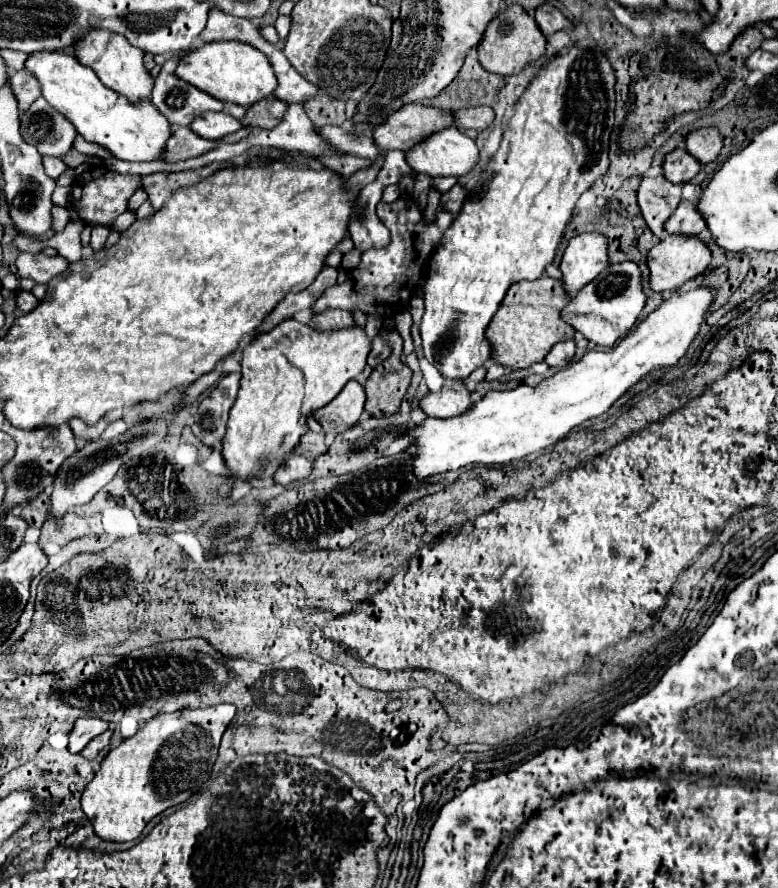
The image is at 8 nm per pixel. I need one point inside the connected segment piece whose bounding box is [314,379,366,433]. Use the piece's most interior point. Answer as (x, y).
(343, 412)

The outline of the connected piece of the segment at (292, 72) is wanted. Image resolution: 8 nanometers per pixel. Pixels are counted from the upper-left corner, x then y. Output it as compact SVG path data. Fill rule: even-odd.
M274 51L274 71L276 71L276 77L280 81L280 85L276 87L276 97L286 101L286 103L298 103L298 105L304 105L306 101L310 101L312 97L318 95L318 87L312 85L310 81L306 81L304 77L300 77L300 73L296 69L288 69L284 71L284 61L282 59L284 53L282 51ZM280 57L280 61L278 61Z

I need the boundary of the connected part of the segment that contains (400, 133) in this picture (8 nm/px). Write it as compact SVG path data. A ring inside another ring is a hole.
M404 105L404 109L398 109L392 117L388 117L388 123L380 125L374 133L374 141L380 151L410 151L414 145L426 141L430 135L452 127L454 125L454 113L438 107L426 107L426 105Z

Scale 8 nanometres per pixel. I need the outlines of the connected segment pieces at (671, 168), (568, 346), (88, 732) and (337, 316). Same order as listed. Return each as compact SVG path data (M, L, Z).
M676 149L666 155L664 161L664 177L672 183L688 183L694 179L700 171L700 163L686 151L686 149Z
M562 341L562 343L556 343L556 347L552 347L552 351L546 355L546 363L550 367L566 367L572 363L574 359L574 353L576 353L576 343L574 341Z
M90 717L76 719L76 725L74 725L72 733L70 733L70 745L68 745L68 749L72 753L80 753L94 737L98 737L106 729L108 729L108 721L90 719Z
M328 309L328 313L320 313L320 317L312 317L310 327L320 329L320 331L338 331L338 329L350 329L354 327L354 317L348 311L342 309Z

